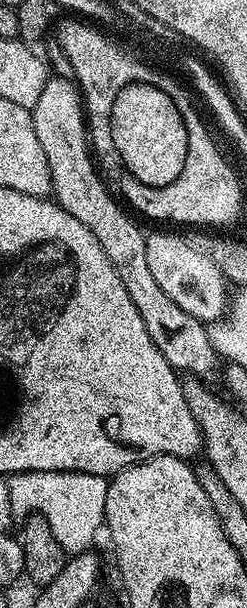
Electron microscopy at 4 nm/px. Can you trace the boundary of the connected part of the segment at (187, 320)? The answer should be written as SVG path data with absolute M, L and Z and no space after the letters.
M50 77L32 110L36 141L40 141L44 157L48 157L53 198L65 211L72 213L80 225L87 227L96 241L100 241L100 249L108 253L108 261L112 261L116 273L120 273L120 281L124 281L132 305L136 305L144 320L144 329L148 329L152 345L164 353L164 361L183 376L210 381L213 375L215 378L219 374L220 356L212 345L207 324L192 317L192 313L184 313L184 309L180 309L180 305L156 285L156 277L152 277L152 269L148 269L147 236L142 235L141 229L122 212L123 204L117 198L114 200L109 189L102 184L103 176L92 158L86 134L81 94L73 78L65 78Z

